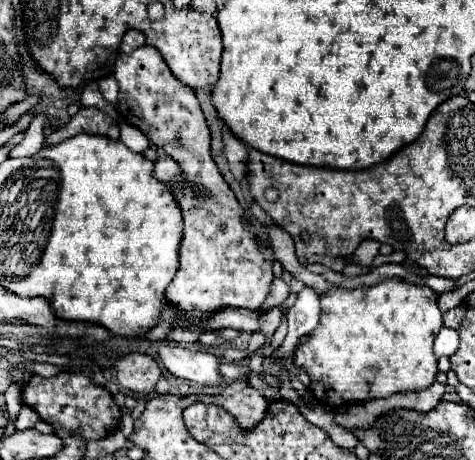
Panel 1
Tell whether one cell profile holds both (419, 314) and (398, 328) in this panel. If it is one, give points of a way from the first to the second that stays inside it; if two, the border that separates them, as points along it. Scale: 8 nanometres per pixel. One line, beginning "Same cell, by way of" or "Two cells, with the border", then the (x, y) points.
Same cell, by way of (419, 316)

